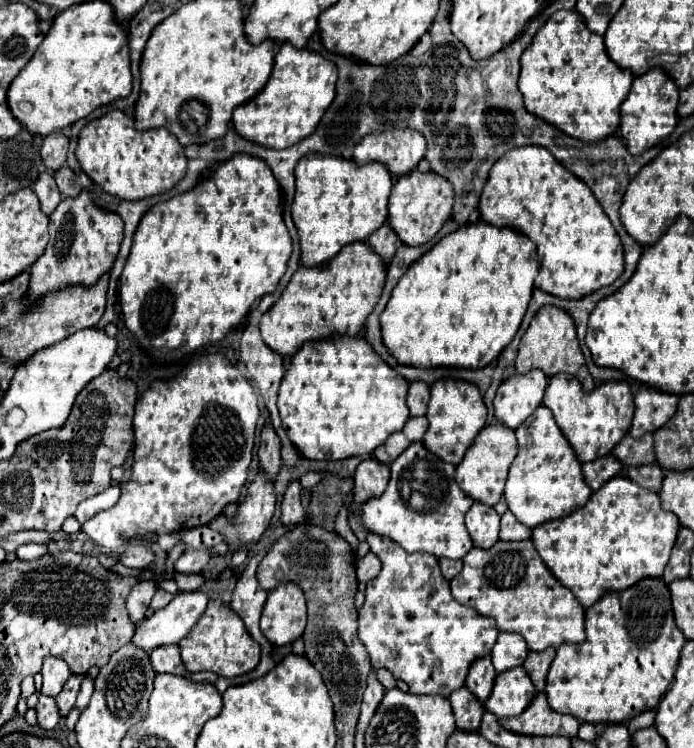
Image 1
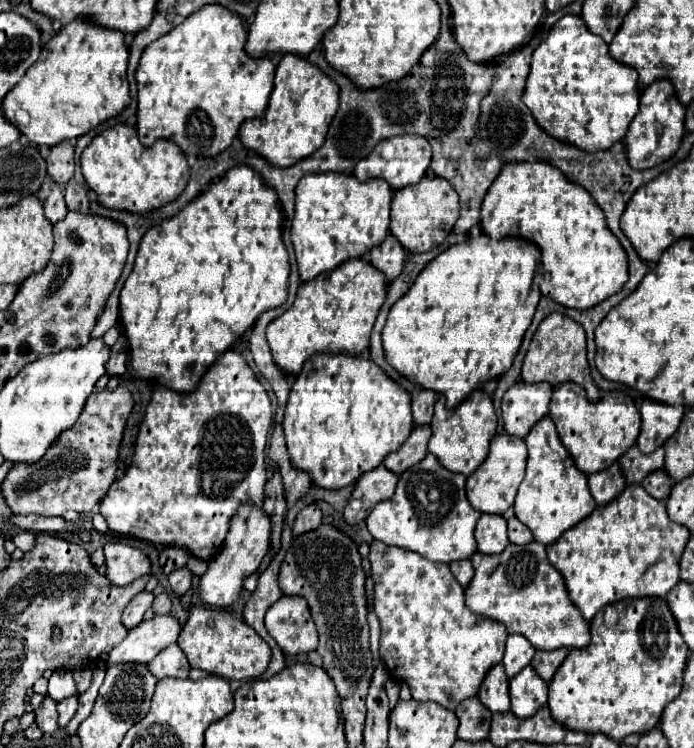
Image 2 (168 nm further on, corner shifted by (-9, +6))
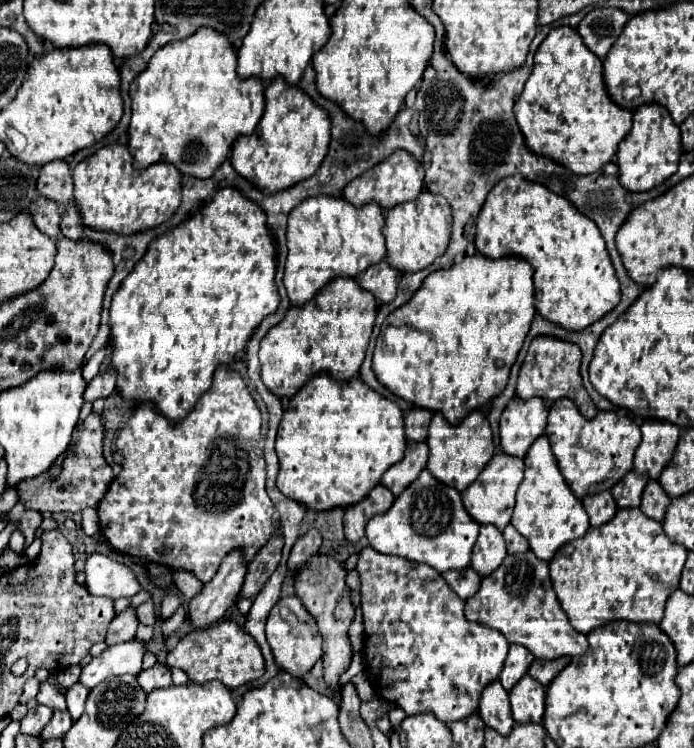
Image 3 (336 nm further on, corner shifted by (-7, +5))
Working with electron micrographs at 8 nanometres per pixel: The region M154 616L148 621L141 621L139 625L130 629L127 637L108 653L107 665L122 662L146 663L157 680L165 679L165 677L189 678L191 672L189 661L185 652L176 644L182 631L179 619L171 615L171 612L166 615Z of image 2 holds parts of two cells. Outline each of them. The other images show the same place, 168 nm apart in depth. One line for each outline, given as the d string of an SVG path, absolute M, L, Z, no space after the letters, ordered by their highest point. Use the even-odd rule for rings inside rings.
M171 612L154 616L130 629L127 637L108 653L108 666L122 662L149 664L158 653L176 644L182 631L179 619Z
M177 644L169 645L164 652L158 653L155 659L148 664L148 669L153 672L157 680L165 677L189 678L191 667L185 652Z

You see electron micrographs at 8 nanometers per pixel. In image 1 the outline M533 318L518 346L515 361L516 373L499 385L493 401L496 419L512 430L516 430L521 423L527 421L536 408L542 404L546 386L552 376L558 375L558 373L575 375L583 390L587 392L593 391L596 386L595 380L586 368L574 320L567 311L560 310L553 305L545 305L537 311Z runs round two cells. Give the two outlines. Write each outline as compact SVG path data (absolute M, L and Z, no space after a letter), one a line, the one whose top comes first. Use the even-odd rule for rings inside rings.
M545 305L537 311L533 318L518 346L515 361L516 372L525 374L539 370L543 371L547 378L552 378L558 373L569 373L569 375L575 375L576 379L580 381L584 391L593 391L596 382L586 368L572 317L568 315L567 311L560 310L553 305Z
M533 370L525 374L515 373L505 379L496 391L493 407L498 422L516 430L534 414L542 404L549 378L543 371Z

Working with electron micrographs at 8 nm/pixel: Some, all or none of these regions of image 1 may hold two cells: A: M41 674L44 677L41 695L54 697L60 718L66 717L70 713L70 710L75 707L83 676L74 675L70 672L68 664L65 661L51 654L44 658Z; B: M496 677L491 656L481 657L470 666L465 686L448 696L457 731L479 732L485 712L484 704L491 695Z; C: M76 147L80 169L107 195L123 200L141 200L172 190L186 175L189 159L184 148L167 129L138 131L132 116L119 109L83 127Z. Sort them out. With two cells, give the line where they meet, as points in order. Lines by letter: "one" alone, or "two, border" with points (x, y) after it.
A: two, border (73, 674), (65, 681), (55, 698)
B: two, border (465, 685), (474, 696), (483, 705)
C: one

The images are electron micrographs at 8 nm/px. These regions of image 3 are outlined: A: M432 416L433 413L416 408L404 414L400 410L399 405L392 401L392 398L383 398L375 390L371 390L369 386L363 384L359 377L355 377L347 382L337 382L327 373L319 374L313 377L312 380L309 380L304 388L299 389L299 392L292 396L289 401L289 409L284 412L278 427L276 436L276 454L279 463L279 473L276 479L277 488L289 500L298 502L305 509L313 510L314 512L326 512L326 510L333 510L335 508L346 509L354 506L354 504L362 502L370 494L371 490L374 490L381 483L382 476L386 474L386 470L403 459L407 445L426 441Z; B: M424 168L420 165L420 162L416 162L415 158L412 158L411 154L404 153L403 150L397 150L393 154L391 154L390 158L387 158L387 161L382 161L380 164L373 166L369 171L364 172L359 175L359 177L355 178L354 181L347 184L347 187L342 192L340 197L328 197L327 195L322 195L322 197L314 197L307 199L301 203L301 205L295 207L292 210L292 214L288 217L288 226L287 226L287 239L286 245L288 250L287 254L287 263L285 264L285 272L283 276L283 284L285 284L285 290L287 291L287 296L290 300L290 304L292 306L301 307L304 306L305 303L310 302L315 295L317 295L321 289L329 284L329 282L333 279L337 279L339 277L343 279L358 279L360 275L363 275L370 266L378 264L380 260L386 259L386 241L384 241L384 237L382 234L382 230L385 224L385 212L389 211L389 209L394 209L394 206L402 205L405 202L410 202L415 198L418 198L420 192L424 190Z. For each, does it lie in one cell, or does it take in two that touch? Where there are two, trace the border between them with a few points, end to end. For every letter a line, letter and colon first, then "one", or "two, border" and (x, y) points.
A: two, border (405, 414), (403, 416), (403, 437), (409, 443)
B: two, border (341, 195), (349, 204), (356, 208), (375, 203), (385, 211)

